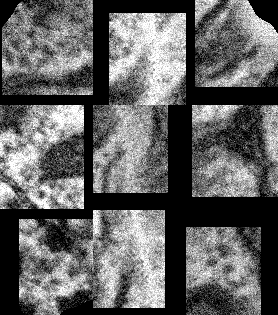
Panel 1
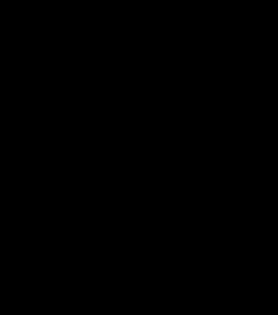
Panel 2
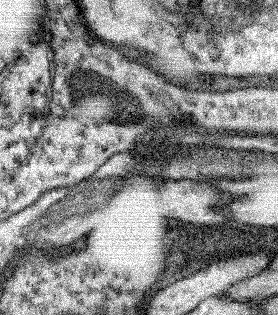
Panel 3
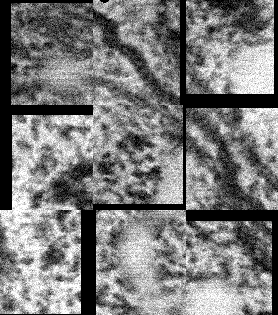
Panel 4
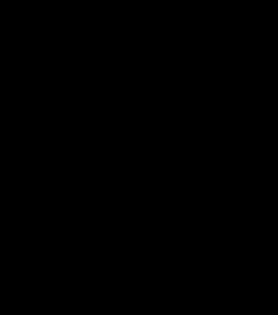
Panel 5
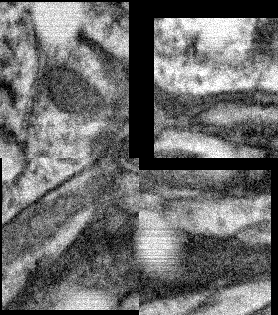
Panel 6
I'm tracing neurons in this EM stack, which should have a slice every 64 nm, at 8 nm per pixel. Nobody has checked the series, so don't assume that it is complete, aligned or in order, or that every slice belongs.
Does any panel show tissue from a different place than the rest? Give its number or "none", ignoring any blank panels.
4

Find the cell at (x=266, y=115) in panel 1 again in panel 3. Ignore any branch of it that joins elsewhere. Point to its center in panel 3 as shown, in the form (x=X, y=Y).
(x=179, y=299)

